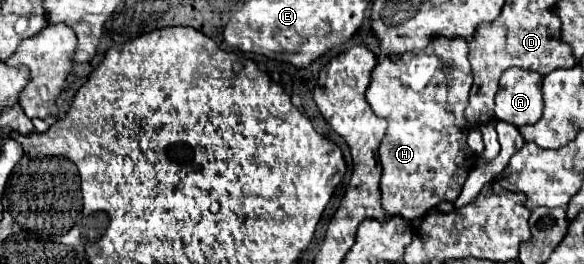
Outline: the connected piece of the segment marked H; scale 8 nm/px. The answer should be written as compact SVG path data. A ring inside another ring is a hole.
M433 40L423 58L419 56L403 56L397 62L389 58L381 60L371 74L371 84L367 88L367 102L377 116L383 116L387 124L385 138L379 146L379 162L383 168L381 174L381 204L389 216L401 216L405 220L419 220L439 202L455 202L469 172L477 164L477 154L467 146L467 134L471 126L467 124L463 110L469 104L471 90L471 72L467 60L467 42L465 40Z

